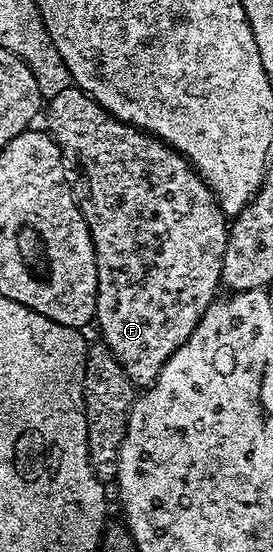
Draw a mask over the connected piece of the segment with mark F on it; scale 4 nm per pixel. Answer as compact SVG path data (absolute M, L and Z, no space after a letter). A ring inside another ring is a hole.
M72 86L61 90L61 94L50 97L45 108L45 116L46 112L46 131L68 157L75 156L84 178L87 179L87 201L84 199L81 207L87 228L91 231L91 241L95 247L95 261L97 262L97 278L99 279L94 323L99 324L99 332L103 335L100 336L102 343L106 344L113 354L113 358L117 358L117 362L121 362L121 366L132 384L136 386L149 385L161 374L161 366L165 366L168 358L187 341L189 334L193 334L197 322L201 322L205 310L211 305L212 300L216 299L218 292L215 291L220 291L221 266L229 231L228 219L220 210L219 203L215 201L215 196L207 188L206 182L199 177L191 163L181 153L173 151L170 146L163 143L162 140L158 140L156 136L148 136L140 128L134 128L131 124L116 120L96 100L86 96L79 88Z

